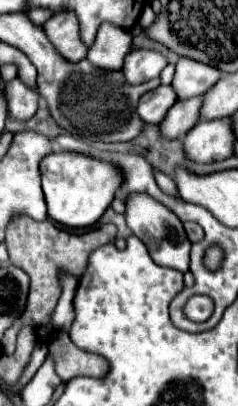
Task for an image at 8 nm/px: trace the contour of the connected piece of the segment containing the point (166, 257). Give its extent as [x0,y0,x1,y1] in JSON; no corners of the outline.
[124,194,192,272]

